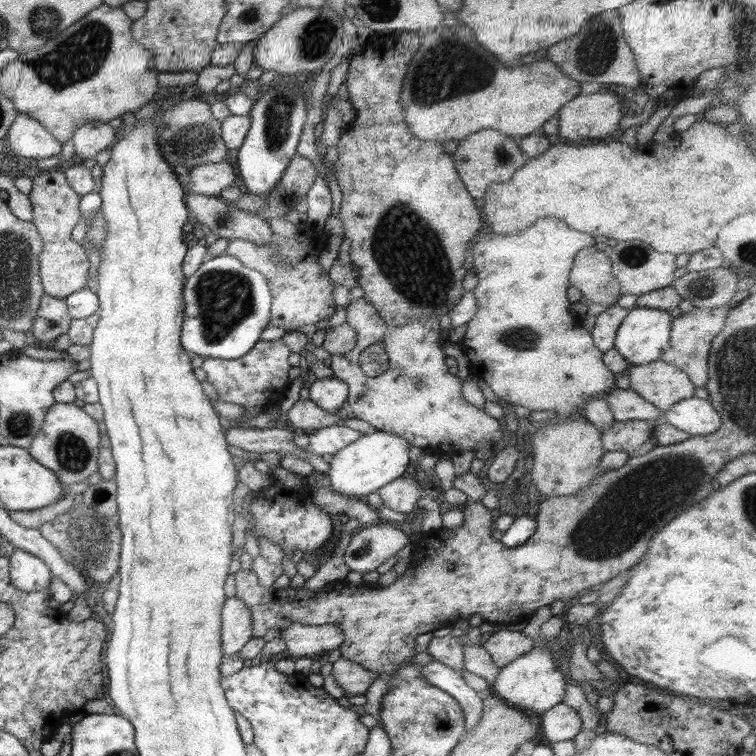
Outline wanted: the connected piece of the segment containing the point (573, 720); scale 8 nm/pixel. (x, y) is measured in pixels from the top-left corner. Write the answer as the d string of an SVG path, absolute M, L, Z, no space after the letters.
M562 702L539 715L541 732L549 744L573 740L582 730L582 722L573 708Z

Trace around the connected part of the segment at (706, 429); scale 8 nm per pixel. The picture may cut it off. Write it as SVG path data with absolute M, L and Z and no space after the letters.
M697 397L676 402L664 412L665 420L677 430L682 430L691 437L715 432L721 420L707 400Z

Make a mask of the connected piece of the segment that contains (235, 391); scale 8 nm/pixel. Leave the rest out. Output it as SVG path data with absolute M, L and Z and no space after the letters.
M282 339L276 341L257 341L253 348L247 351L241 358L235 360L207 359L204 358L200 368L205 372L206 381L213 386L219 400L243 407L243 413L235 422L247 421L253 416L265 412L265 408L279 404L284 398L284 393L288 388L287 370L290 365L287 362L291 349L283 344Z

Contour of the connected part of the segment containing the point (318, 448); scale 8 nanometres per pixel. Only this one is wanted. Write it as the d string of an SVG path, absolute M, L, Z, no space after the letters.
M342 424L331 425L323 428L315 429L313 434L306 432L307 443L306 448L315 454L332 454L334 455L338 450L344 446L355 442L361 433L353 430Z

